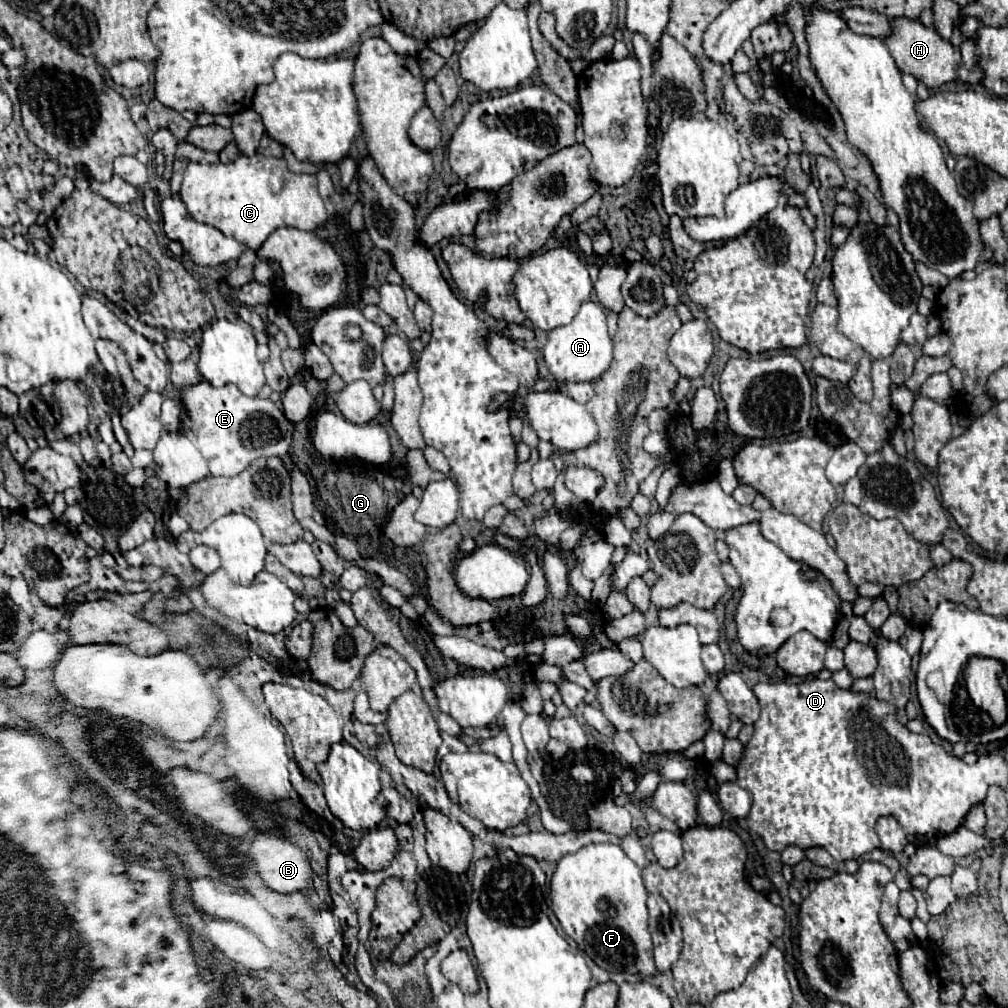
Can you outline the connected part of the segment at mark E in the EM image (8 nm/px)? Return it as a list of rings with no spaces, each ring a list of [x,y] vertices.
[[[201,381],[185,391],[183,407],[187,419],[183,431],[197,445],[215,477],[233,477],[259,457],[283,457],[289,451],[295,425],[285,419],[271,399],[245,397],[235,385],[215,389],[207,381]]]

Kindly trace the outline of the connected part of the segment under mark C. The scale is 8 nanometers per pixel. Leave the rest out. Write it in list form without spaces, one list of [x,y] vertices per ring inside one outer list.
[[[259,153],[253,157],[239,155],[227,165],[189,163],[179,197],[193,219],[213,225],[223,235],[237,239],[253,251],[257,251],[279,227],[315,231],[327,221],[325,201],[317,191],[317,177],[291,173],[285,159],[265,157]]]

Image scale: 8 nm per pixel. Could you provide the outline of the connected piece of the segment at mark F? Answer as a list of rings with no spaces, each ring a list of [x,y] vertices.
[[[591,843],[565,855],[551,877],[551,909],[563,931],[609,973],[639,973],[643,977],[659,973],[653,961],[645,903],[647,889],[641,869],[613,843]]]

